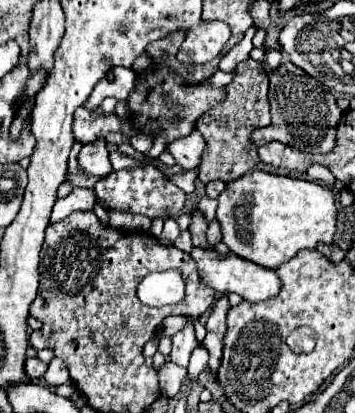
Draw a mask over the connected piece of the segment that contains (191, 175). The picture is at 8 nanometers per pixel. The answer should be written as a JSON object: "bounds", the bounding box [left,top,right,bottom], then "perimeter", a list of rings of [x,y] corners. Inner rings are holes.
{"bounds":[170,170,198,194],"perimeter":[[[188,170],[184,174],[174,174],[170,178],[172,184],[176,184],[180,190],[184,190],[186,194],[192,194],[194,192],[194,180],[198,178],[198,170]]]}

